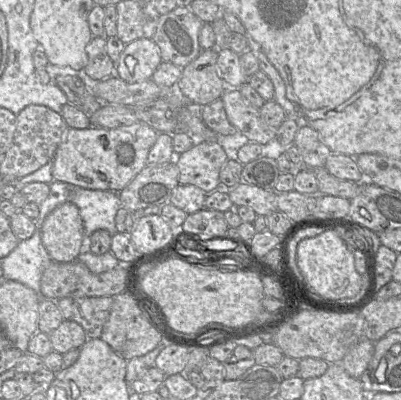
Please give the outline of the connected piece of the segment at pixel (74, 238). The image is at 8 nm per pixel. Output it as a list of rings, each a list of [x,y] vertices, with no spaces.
[[[70,202],[56,207],[42,224],[41,240],[52,262],[69,263],[77,260],[83,252],[84,241],[79,209]]]

